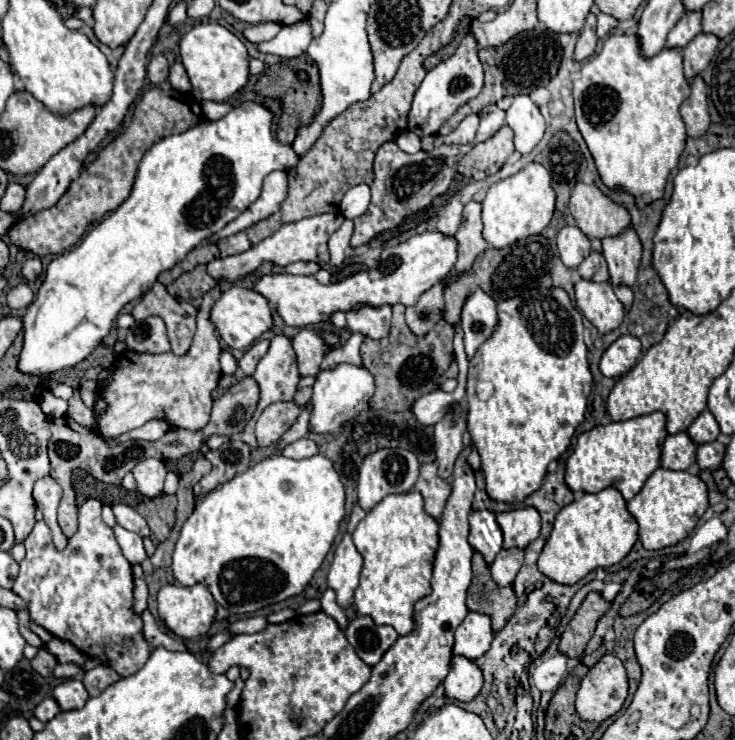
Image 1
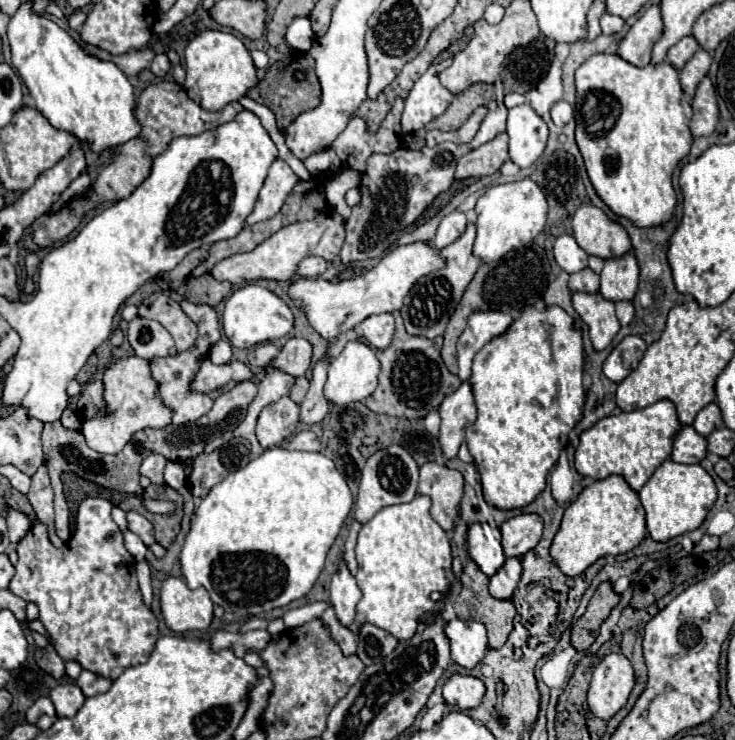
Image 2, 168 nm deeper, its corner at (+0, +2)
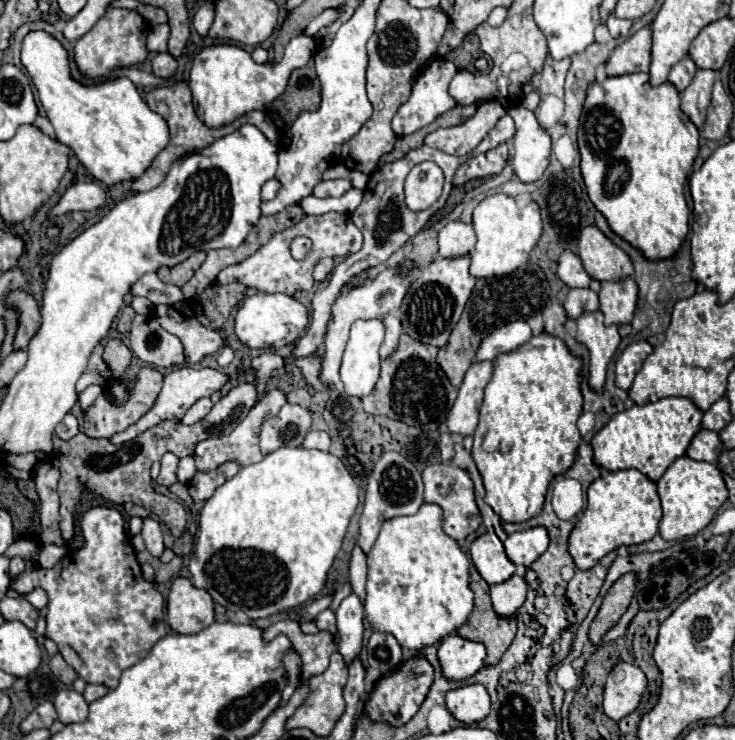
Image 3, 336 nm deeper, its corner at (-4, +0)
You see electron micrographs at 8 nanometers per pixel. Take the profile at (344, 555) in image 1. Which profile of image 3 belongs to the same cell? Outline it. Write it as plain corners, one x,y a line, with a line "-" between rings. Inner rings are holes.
357,594
347,596
337,608
337,634
339,654
349,666
361,652
363,646
363,604

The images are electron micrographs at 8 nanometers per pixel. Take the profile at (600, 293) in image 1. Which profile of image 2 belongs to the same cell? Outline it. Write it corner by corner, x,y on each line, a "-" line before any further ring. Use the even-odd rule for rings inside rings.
575,292
573,308
579,318
589,326
589,336
595,350
603,350
609,346
613,336
619,332
619,320
615,316
615,302
605,300
599,292

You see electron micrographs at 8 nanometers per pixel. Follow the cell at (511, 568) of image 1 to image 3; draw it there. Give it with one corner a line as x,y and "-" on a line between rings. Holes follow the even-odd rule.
511,576
509,580
491,586
491,602
497,616
513,618
515,612
525,602
525,592
527,592
527,584
521,576

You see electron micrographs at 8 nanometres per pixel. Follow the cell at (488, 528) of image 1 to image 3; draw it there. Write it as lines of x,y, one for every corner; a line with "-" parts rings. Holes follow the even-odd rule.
483,534
473,540
471,560
489,586
501,584
515,574
515,564
507,558
501,540
495,534

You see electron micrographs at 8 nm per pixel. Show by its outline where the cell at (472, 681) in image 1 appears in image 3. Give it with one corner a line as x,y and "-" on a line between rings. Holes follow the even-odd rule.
469,684
447,692
447,710
463,724
481,722
489,714
489,694
481,684

